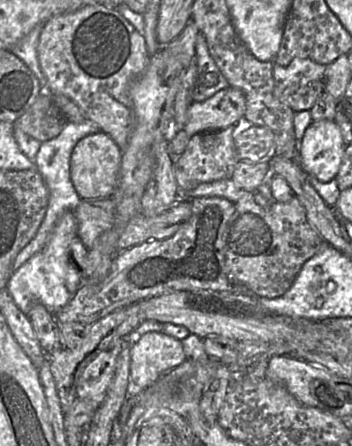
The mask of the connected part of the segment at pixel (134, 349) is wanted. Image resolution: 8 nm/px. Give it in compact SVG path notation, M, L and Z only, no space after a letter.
M149 331L141 335L133 335L130 344L130 357L131 391L138 391L150 386L161 375L187 359L181 341L162 331Z

